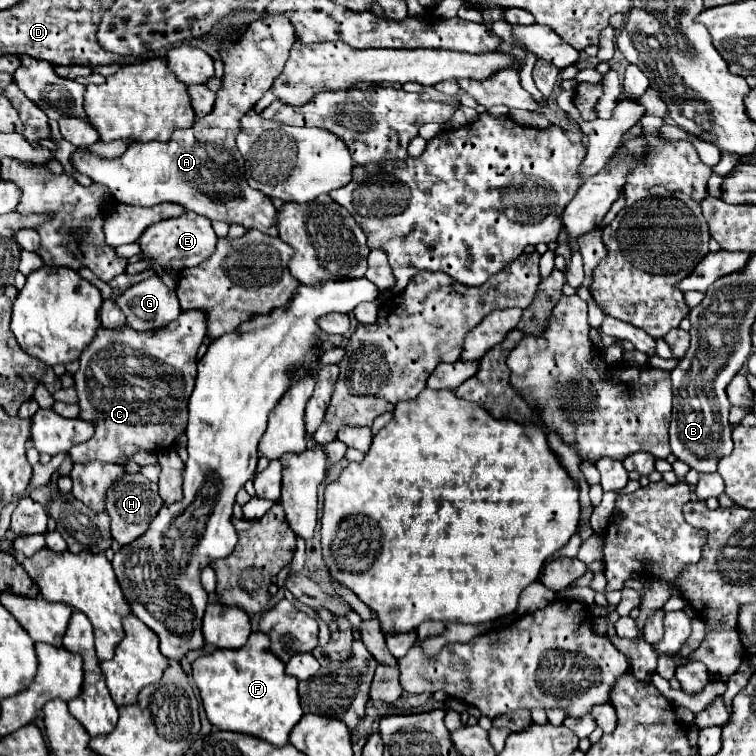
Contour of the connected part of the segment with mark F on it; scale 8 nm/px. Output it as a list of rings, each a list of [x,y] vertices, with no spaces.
[[[254,631],[248,637],[248,643],[240,649],[216,649],[210,655],[202,655],[192,663],[192,675],[200,689],[202,705],[206,711],[208,721],[220,731],[234,731],[264,739],[276,747],[288,743],[288,735],[292,727],[302,719],[302,707],[298,703],[298,681],[284,673],[284,665],[274,653],[270,651],[270,639],[260,631]]]

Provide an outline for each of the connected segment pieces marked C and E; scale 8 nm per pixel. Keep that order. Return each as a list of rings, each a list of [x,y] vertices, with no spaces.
[[[184,311],[174,323],[158,331],[136,333],[128,325],[122,329],[98,329],[94,343],[86,347],[80,359],[80,369],[74,375],[74,389],[78,393],[80,419],[94,425],[94,437],[86,443],[78,443],[70,449],[74,463],[82,461],[108,461],[118,463],[120,459],[132,457],[138,451],[158,453],[176,443],[176,437],[184,433],[188,423],[188,395],[194,389],[196,375],[196,353],[206,335],[206,319],[200,311]]]
[[[188,211],[182,217],[174,217],[174,219],[166,219],[162,223],[150,225],[138,239],[140,249],[142,249],[142,257],[148,263],[172,269],[174,273],[180,273],[186,267],[196,267],[202,261],[206,261],[212,251],[214,251],[214,243],[216,243],[216,233],[210,225],[210,219]]]

